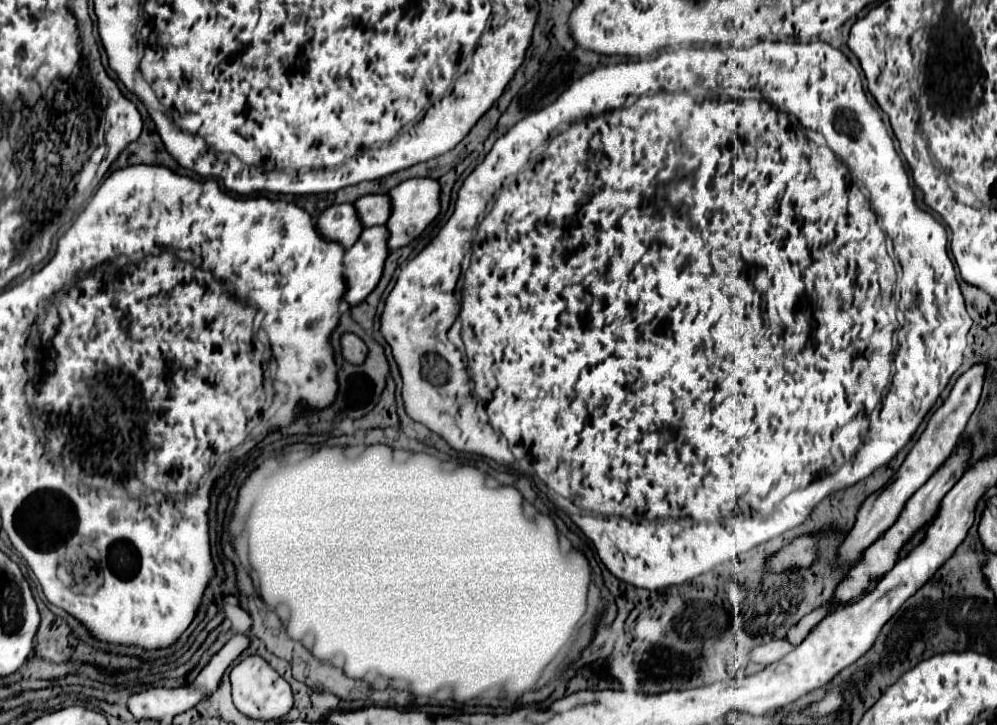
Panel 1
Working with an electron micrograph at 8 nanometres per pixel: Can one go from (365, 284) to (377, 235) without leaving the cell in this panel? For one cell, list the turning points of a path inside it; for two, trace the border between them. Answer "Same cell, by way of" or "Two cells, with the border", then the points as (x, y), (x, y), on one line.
Same cell, by way of (362, 281), (368, 265)

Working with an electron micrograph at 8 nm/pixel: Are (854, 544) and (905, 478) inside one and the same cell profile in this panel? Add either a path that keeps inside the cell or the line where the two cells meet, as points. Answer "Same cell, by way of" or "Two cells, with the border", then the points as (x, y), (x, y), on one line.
Same cell, by way of (877, 509)

